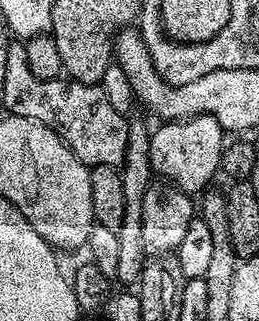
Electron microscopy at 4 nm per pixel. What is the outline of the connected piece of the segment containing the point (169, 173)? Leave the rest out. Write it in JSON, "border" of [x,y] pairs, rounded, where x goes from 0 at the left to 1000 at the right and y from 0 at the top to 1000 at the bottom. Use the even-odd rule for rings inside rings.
{"border":[[[764,355],[741,368],[645,374],[629,393],[583,405],[575,436],[575,498],[587,533],[618,558],[680,579],[718,604],[768,611],[819,576],[830,539],[849,539],[857,480],[869,458],[869,408],[838,374],[803,355]]]}

